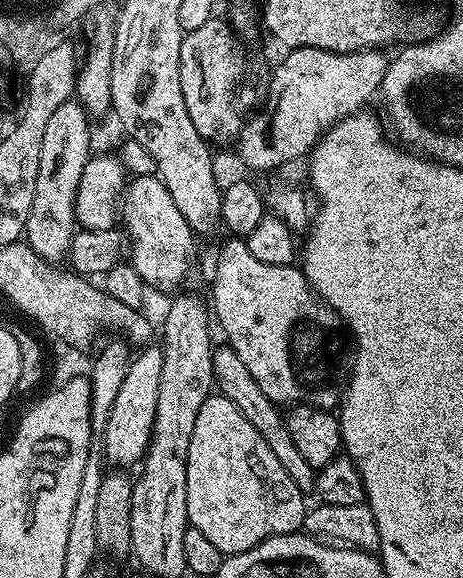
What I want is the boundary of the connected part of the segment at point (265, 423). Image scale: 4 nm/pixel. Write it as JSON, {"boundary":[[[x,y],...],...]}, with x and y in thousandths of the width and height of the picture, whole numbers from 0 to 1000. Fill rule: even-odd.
{"boundary":[[[492,595],[471,597],[462,604],[460,657],[467,673],[490,692],[499,692],[499,699],[508,699],[508,706],[516,706],[516,713],[525,713],[525,720],[533,720],[542,740],[551,740],[551,747],[559,747],[559,754],[568,754],[568,761],[577,761],[577,775],[585,775],[585,782],[594,782],[603,803],[611,803],[611,810],[620,810],[620,824],[629,824],[629,830],[637,830],[637,837],[650,849],[674,849],[680,841],[680,810],[672,803],[663,803],[663,794],[650,787],[646,775],[637,775],[637,761],[629,761],[629,747],[620,747],[620,734],[609,711],[598,711],[605,708],[583,696],[577,685],[568,685],[568,671],[559,671],[559,664],[551,664],[551,651],[542,651],[542,644],[533,644],[533,630],[525,630],[525,623],[516,623],[512,611]]]}

